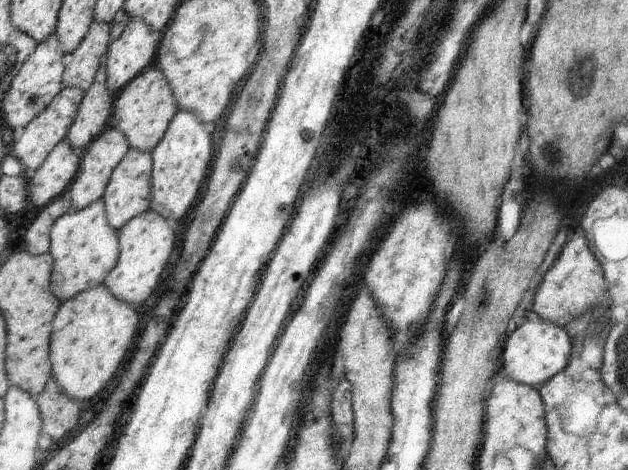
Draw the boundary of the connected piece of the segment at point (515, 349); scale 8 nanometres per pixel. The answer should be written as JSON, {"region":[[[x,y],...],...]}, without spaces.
{"region":[[[529,314],[522,324],[508,335],[501,351],[500,369],[506,378],[536,387],[564,369],[571,350],[571,339],[562,326]]]}

